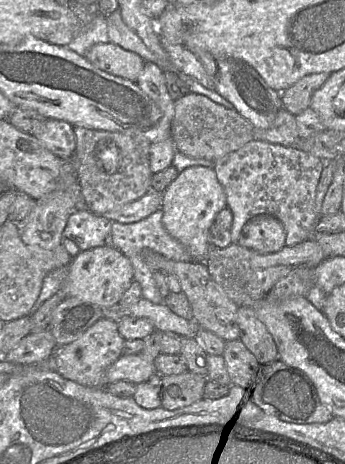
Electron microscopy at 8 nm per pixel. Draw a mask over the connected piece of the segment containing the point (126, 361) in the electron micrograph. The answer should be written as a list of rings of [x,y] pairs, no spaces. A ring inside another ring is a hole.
[[[139,354],[122,355],[105,373],[105,386],[116,381],[128,381],[139,384],[157,373],[154,361]]]

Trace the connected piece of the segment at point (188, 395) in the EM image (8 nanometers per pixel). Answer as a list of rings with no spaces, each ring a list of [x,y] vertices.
[[[191,371],[162,375],[161,407],[176,410],[193,404],[204,397],[206,377]]]

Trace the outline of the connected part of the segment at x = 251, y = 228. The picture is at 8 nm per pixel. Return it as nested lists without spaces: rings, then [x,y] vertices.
[[[268,215],[252,218],[242,229],[237,244],[261,255],[280,251],[285,246],[282,223]]]

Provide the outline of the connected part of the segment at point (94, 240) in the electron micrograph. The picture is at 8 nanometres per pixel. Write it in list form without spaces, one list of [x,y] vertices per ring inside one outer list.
[[[87,208],[76,209],[69,217],[63,237],[74,241],[81,251],[109,244],[112,222]]]

